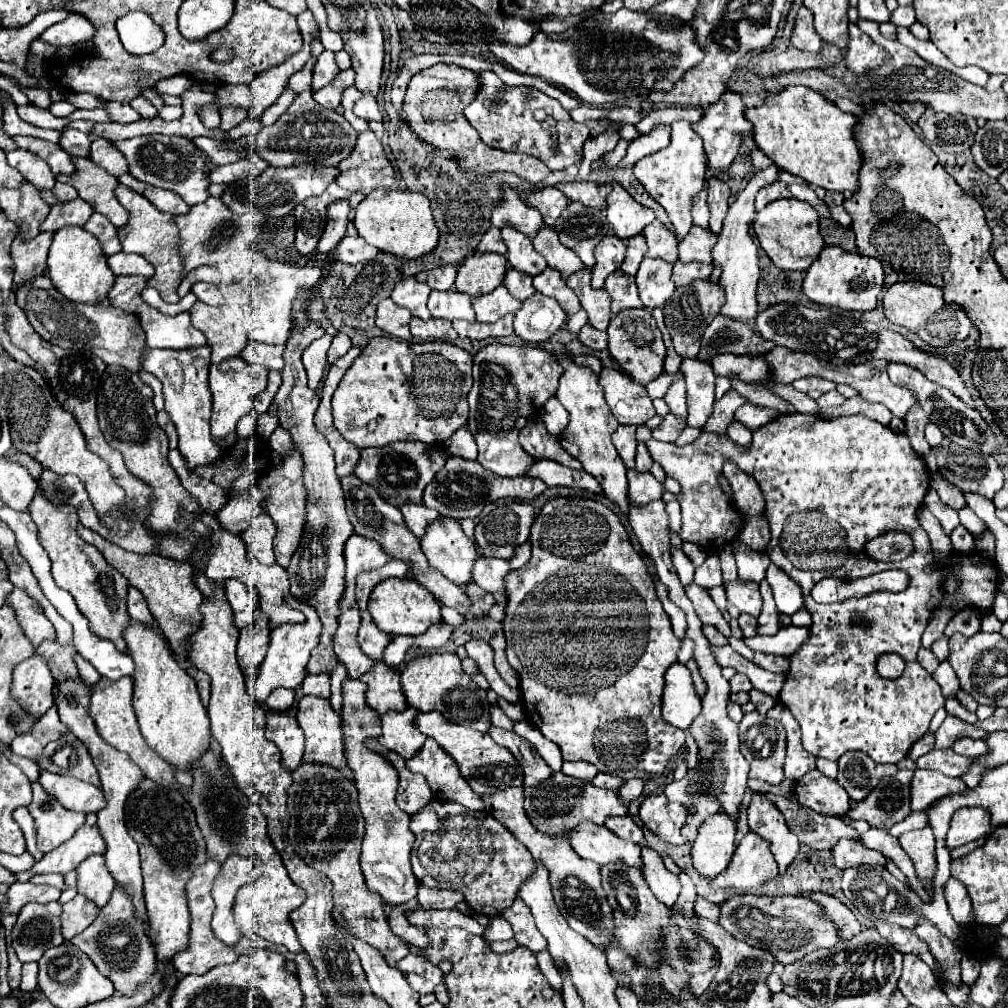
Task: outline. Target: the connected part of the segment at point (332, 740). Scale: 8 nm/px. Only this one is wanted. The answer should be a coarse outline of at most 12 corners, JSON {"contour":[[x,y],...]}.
{"contour":[[301,697],[297,723],[305,763],[327,763],[349,779],[341,717],[329,699]]}

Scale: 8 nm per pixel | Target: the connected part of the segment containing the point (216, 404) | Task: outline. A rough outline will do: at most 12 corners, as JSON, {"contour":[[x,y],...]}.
{"contour":[[231,357],[209,367],[211,435],[253,409],[269,369]]}

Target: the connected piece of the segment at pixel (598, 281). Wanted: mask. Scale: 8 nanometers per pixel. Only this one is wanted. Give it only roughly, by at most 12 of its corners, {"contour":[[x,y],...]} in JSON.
{"contour":[[605,237],[595,249],[593,289],[621,267],[625,243]]}

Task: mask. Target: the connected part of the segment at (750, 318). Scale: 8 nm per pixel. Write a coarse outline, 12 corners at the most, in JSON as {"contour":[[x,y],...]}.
{"contour":[[781,169],[757,171],[737,195],[713,249],[721,313],[755,329],[757,247],[749,235],[757,191]]}

